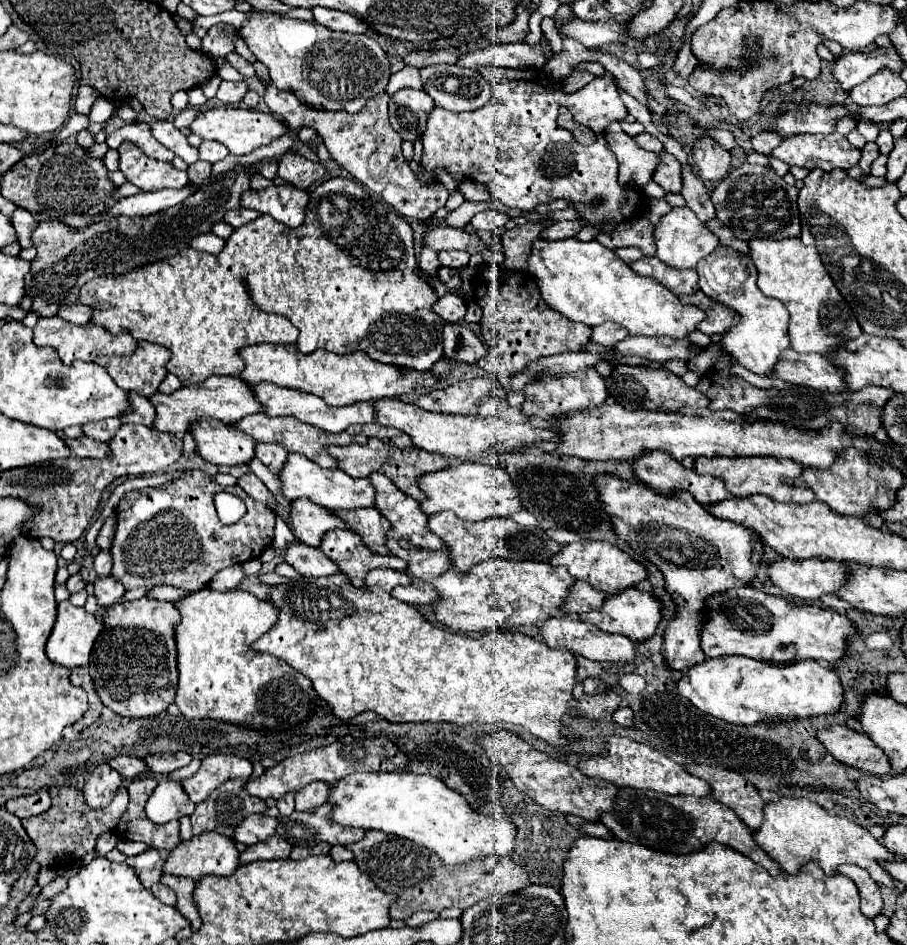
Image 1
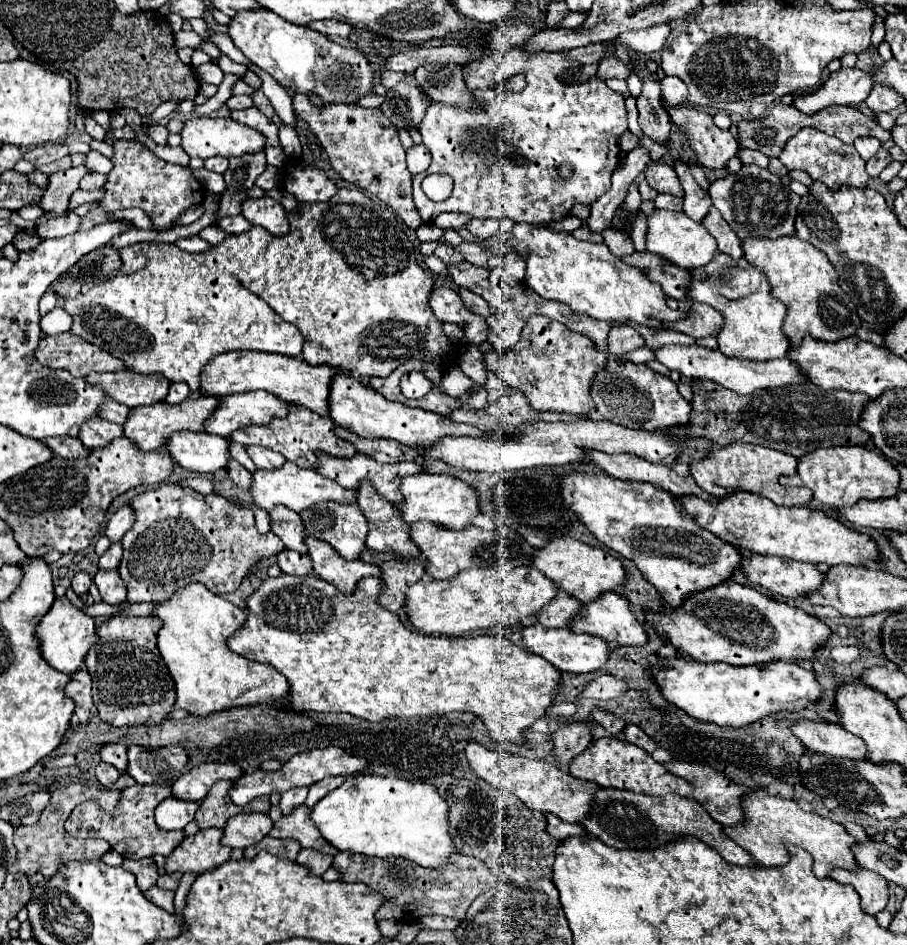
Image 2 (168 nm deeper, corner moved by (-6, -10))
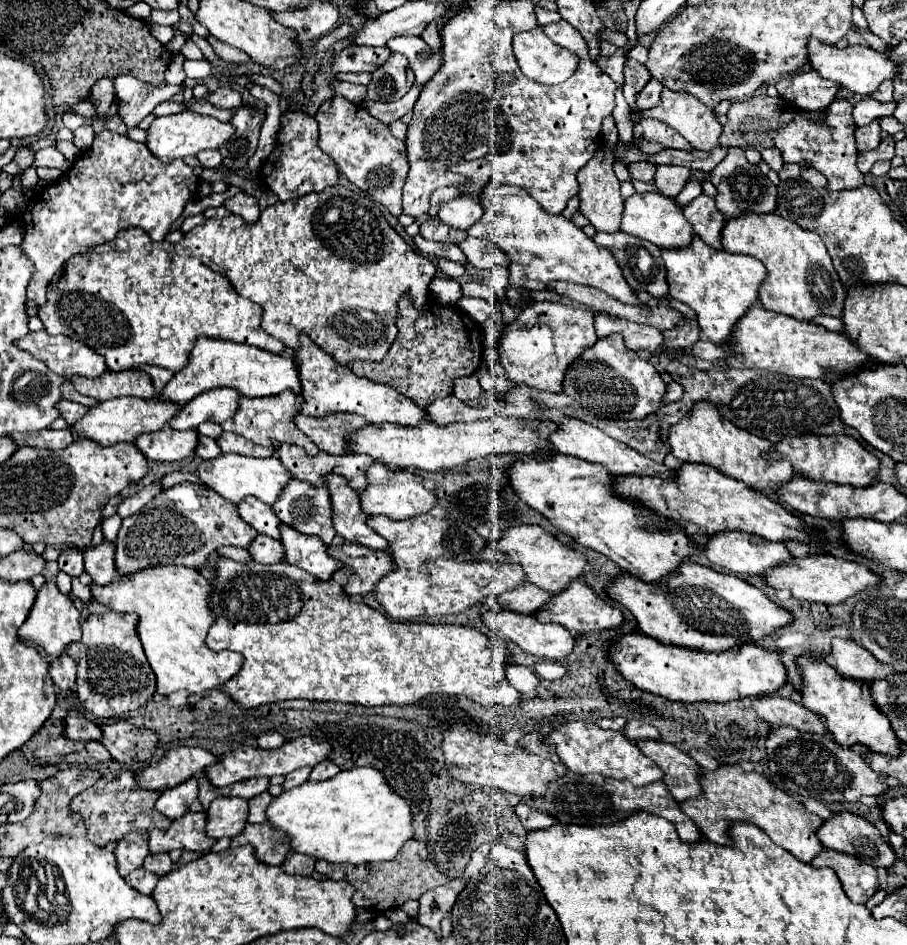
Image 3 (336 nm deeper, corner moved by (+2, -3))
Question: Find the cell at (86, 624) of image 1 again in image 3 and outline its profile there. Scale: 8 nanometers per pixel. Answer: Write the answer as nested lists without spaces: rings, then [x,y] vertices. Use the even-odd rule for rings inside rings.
[[[44,582],[44,586],[36,592],[36,602],[34,602],[26,622],[20,626],[18,636],[26,642],[34,642],[34,644],[42,646],[46,650],[46,654],[50,654],[50,656],[62,654],[70,642],[76,642],[82,638],[80,612],[76,610],[74,602],[58,590],[58,586],[54,582]]]

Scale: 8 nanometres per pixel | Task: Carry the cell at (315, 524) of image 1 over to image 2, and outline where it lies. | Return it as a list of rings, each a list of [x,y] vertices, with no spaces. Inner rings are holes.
[[[278,505],[276,509],[270,511],[270,517],[272,517],[272,531],[284,541],[288,549],[294,549],[298,553],[308,553],[308,547],[304,543],[306,527],[296,511]]]

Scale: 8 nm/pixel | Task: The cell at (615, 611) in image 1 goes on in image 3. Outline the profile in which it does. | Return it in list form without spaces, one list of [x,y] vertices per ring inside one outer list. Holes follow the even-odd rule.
[[[572,580],[568,584],[568,590],[562,590],[560,594],[550,596],[550,600],[534,614],[538,622],[554,622],[564,626],[566,630],[572,632],[572,636],[588,634],[588,632],[602,632],[610,628],[618,628],[624,622],[624,616],[618,608],[610,606],[606,600],[596,596],[592,588],[588,588],[582,580]]]

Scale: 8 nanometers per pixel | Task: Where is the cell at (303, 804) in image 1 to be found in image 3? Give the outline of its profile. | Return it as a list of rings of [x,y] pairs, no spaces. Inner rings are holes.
[[[324,760],[324,762],[320,762],[320,764],[316,764],[316,766],[314,766],[314,770],[312,770],[312,774],[310,774],[310,780],[314,780],[314,782],[328,780],[328,778],[336,776],[338,772],[340,772],[340,768],[338,768],[334,762]]]

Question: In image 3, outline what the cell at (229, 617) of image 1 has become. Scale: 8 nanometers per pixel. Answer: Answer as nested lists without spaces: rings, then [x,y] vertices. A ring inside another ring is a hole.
[[[164,564],[164,566],[152,566],[144,568],[140,572],[128,574],[128,576],[116,576],[106,586],[90,584],[92,600],[98,604],[104,604],[110,610],[118,612],[136,612],[138,614],[138,638],[142,638],[144,652],[148,656],[150,668],[156,674],[156,692],[166,696],[176,690],[188,690],[192,694],[200,694],[202,690],[212,690],[228,682],[240,666],[240,656],[234,652],[212,652],[206,648],[204,638],[208,628],[212,626],[212,612],[208,610],[208,594],[210,594],[210,582],[194,568],[176,566],[176,564]]]

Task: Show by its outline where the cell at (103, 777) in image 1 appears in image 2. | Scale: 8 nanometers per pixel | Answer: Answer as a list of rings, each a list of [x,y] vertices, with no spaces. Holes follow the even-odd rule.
[[[100,761],[96,767],[96,779],[102,787],[110,787],[116,783],[116,779],[120,777],[120,773],[116,773],[116,769],[112,769],[112,765]]]

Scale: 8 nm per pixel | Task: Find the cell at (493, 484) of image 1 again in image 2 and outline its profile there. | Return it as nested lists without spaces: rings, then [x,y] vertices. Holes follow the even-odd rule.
[[[430,473],[408,475],[408,477],[402,477],[400,491],[404,495],[404,503],[396,507],[402,511],[402,517],[408,523],[432,521],[436,525],[450,527],[450,529],[466,529],[472,525],[472,517],[482,513],[478,491],[466,481],[452,475],[430,475]]]

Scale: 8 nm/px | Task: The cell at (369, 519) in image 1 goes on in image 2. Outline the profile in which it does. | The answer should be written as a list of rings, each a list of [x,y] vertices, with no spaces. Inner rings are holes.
[[[324,503],[300,515],[310,537],[328,541],[344,559],[360,559],[366,547],[368,519],[358,505]]]

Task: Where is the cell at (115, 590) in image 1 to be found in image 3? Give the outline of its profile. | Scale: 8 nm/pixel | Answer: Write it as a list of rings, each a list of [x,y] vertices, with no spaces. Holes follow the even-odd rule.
[[[102,540],[98,546],[84,550],[84,566],[86,572],[92,576],[94,584],[108,584],[116,578],[116,566],[114,566],[114,544],[108,540]]]

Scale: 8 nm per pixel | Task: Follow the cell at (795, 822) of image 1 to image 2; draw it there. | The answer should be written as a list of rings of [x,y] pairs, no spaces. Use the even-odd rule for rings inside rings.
[[[754,791],[752,795],[744,797],[744,811],[746,821],[744,825],[724,827],[726,835],[734,839],[740,847],[754,855],[754,859],[764,867],[780,867],[784,865],[784,843],[796,845],[806,849],[814,857],[814,873],[816,877],[828,877],[832,869],[848,869],[856,871],[858,863],[852,853],[852,845],[858,841],[840,825],[830,819],[824,819],[816,813],[806,813],[798,807],[794,799],[772,797],[766,791]]]

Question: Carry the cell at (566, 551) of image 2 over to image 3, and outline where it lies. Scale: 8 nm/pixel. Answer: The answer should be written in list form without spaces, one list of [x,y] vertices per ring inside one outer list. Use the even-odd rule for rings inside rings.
[[[512,526],[500,532],[500,540],[490,540],[490,546],[482,550],[480,560],[520,564],[526,580],[548,594],[560,594],[574,578],[578,578],[586,566],[586,556],[562,544],[556,536],[542,530],[540,526]]]

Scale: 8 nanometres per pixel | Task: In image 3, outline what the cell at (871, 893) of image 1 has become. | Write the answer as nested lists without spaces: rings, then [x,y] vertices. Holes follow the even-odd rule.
[[[824,848],[812,862],[814,868],[824,868],[830,866],[838,874],[844,892],[854,904],[866,904],[868,898],[876,892],[878,888],[878,876],[876,868],[870,864],[860,862],[858,858],[850,854],[840,854],[836,850]]]

